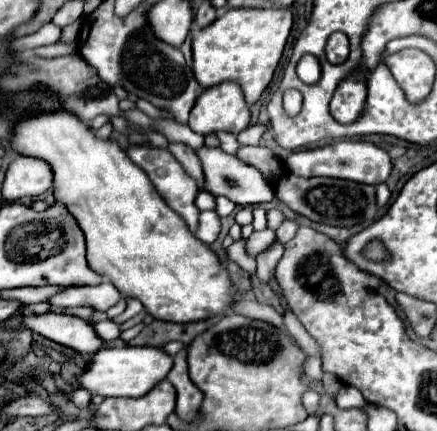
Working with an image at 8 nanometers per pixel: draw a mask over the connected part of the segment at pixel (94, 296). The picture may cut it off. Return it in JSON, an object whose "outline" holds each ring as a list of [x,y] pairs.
{"outline":[[[110,282],[98,286],[72,286],[50,298],[52,306],[60,306],[60,308],[88,306],[100,312],[106,312],[116,302],[118,302],[118,290]]]}

